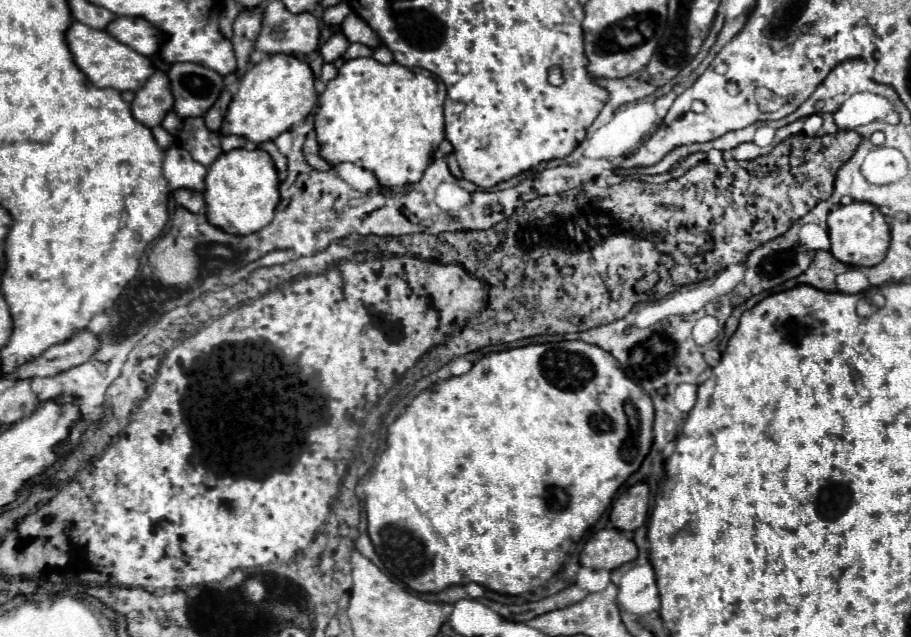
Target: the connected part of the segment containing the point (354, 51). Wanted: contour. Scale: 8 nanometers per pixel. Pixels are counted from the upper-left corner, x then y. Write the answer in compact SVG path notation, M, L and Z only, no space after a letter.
M350 44L350 48L344 52L344 60L354 60L354 58L362 58L362 56L372 56L372 50L364 44Z

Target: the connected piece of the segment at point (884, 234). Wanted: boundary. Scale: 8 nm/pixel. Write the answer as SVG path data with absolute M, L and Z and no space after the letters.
M852 202L848 206L838 206L828 216L828 232L832 248L830 252L836 256L836 260L850 264L850 266L872 266L884 260L884 252L890 244L890 228L884 218L884 214L878 210L878 206L870 202Z

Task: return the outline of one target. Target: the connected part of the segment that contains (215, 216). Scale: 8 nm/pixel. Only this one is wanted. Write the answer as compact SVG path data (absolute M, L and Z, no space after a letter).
M230 150L218 156L206 174L206 216L208 222L228 234L252 234L262 230L272 218L280 200L278 172L264 150Z

